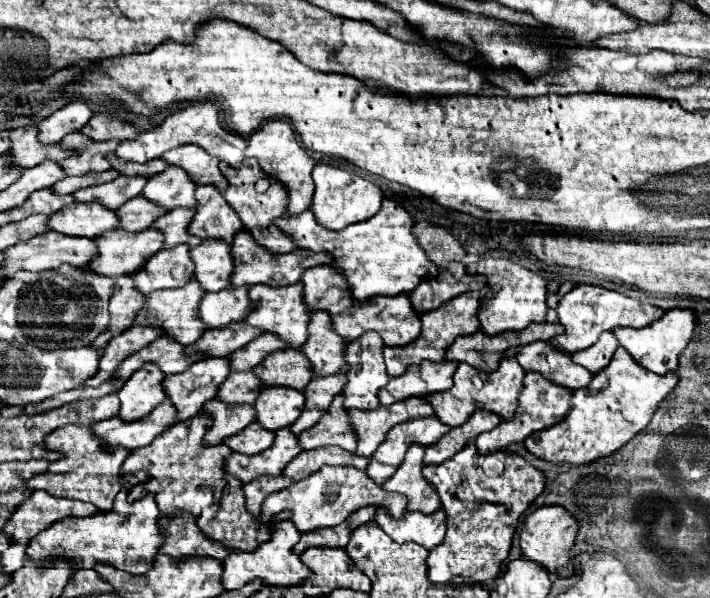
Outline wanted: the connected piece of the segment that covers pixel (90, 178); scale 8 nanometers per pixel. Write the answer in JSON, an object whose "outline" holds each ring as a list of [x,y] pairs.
{"outline":[[[85,174],[85,176],[67,176],[63,180],[59,180],[53,190],[55,192],[61,192],[61,194],[73,194],[77,192],[79,188],[85,188],[85,186],[93,186],[93,184],[99,184],[99,180],[93,176],[93,174]]]}

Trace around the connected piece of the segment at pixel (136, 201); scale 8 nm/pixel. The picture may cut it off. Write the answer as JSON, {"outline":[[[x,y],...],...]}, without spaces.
{"outline":[[[135,196],[133,200],[127,200],[117,214],[121,216],[121,228],[129,230],[129,232],[141,232],[145,228],[149,228],[161,214],[165,214],[167,210],[157,206],[155,202],[143,198],[143,196]]]}

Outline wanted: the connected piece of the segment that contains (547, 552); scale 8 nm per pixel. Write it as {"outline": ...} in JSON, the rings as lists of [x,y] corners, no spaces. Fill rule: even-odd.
{"outline":[[[541,506],[533,514],[527,516],[525,528],[521,532],[521,550],[523,554],[545,566],[551,574],[569,564],[569,552],[575,544],[575,536],[579,532],[579,520],[563,506]]]}

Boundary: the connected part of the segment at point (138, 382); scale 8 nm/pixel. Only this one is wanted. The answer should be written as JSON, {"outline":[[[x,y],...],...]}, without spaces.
{"outline":[[[149,362],[143,364],[117,392],[121,400],[121,410],[119,416],[123,420],[141,420],[145,418],[157,404],[165,400],[165,390],[163,390],[163,378],[165,374],[157,364]]]}

